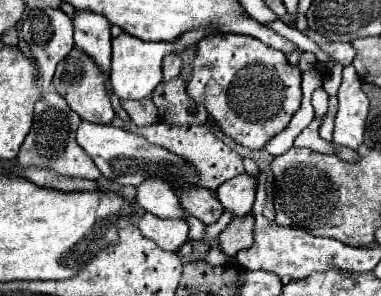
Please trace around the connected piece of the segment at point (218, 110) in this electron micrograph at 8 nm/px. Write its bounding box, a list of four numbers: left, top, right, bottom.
[188,35,302,149]

